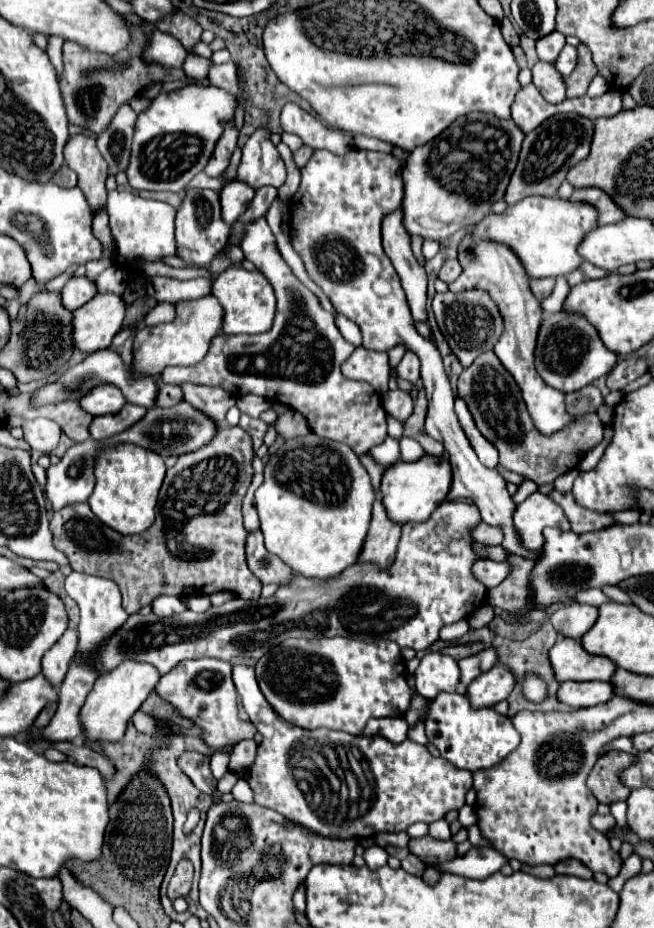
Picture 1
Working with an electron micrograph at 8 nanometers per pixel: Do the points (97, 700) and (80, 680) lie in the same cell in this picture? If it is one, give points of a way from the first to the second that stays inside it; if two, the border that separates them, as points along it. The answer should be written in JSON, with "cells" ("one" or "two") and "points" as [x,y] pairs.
{"cells":"two","points":[[84,735],[80,713],[94,683],[96,683],[101,674]]}

